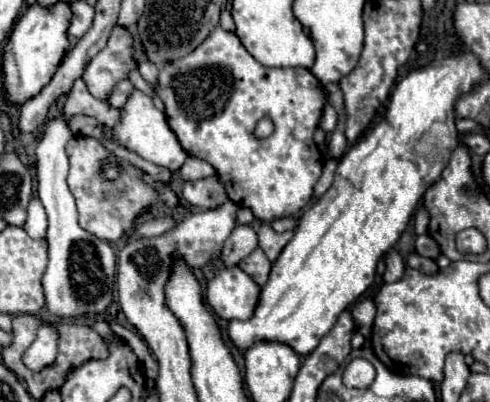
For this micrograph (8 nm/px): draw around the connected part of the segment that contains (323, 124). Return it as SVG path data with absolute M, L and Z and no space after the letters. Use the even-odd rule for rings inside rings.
M325 103L323 107L323 115L321 115L321 121L319 121L319 127L325 131L325 133L331 133L337 125L337 111L333 109L331 103Z

